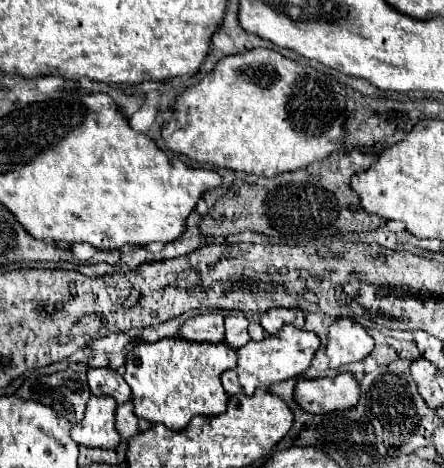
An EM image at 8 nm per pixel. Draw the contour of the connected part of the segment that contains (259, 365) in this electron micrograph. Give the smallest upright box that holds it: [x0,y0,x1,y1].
[222,325,320,395]

